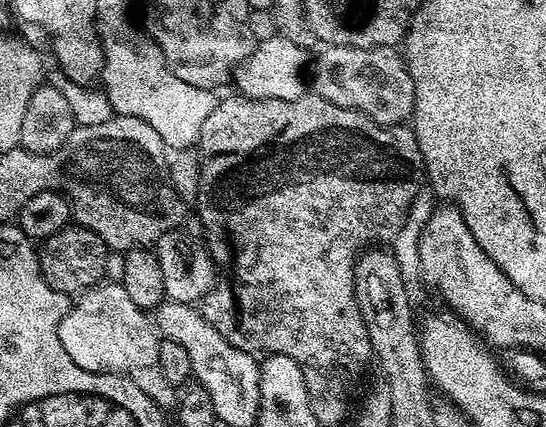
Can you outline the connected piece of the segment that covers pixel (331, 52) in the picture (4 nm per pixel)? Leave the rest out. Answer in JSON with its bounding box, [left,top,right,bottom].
[310,44,414,124]

